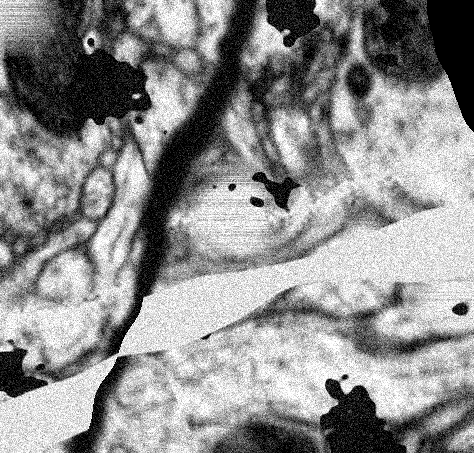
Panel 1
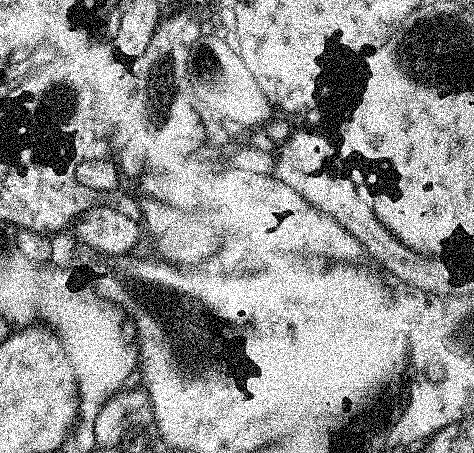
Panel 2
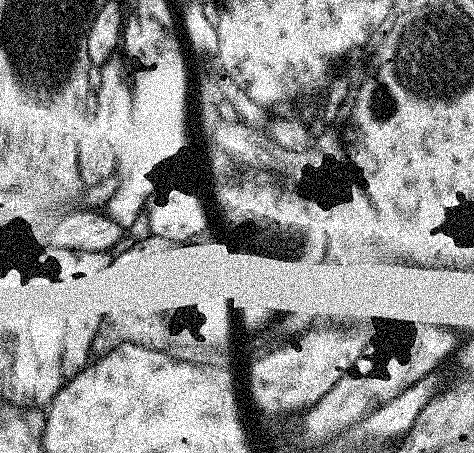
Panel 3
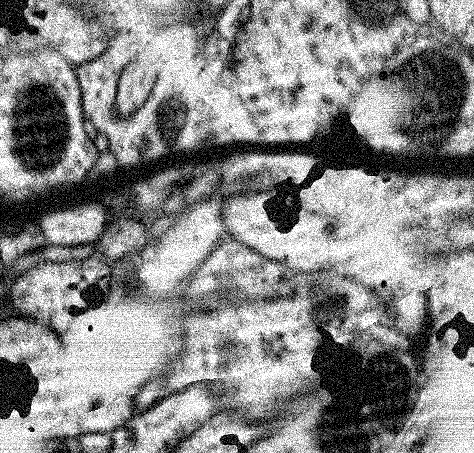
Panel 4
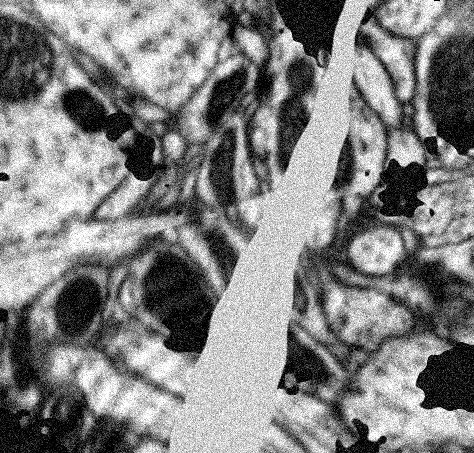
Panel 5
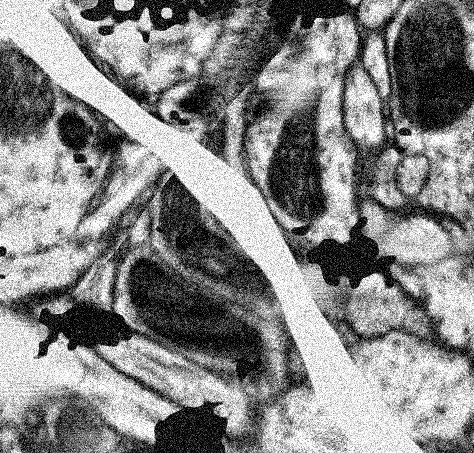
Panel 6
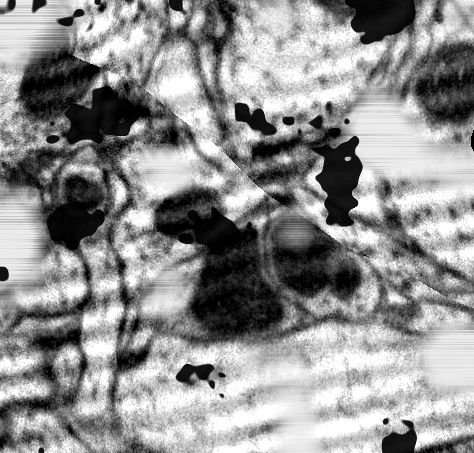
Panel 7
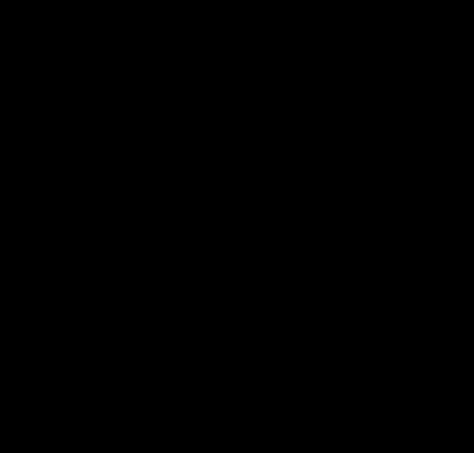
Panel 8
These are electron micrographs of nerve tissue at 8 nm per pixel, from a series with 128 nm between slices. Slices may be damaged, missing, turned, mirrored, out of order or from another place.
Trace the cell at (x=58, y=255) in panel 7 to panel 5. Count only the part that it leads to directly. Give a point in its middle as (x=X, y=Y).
(x=380, y=252)

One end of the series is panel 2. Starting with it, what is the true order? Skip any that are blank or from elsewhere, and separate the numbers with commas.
2, 4, 5, 6, 3, 1, 7

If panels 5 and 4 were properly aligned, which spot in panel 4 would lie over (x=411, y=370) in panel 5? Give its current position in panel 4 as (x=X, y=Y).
(x=49, y=367)

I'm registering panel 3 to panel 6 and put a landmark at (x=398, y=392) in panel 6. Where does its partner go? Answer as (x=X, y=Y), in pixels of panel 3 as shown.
(x=105, y=415)

